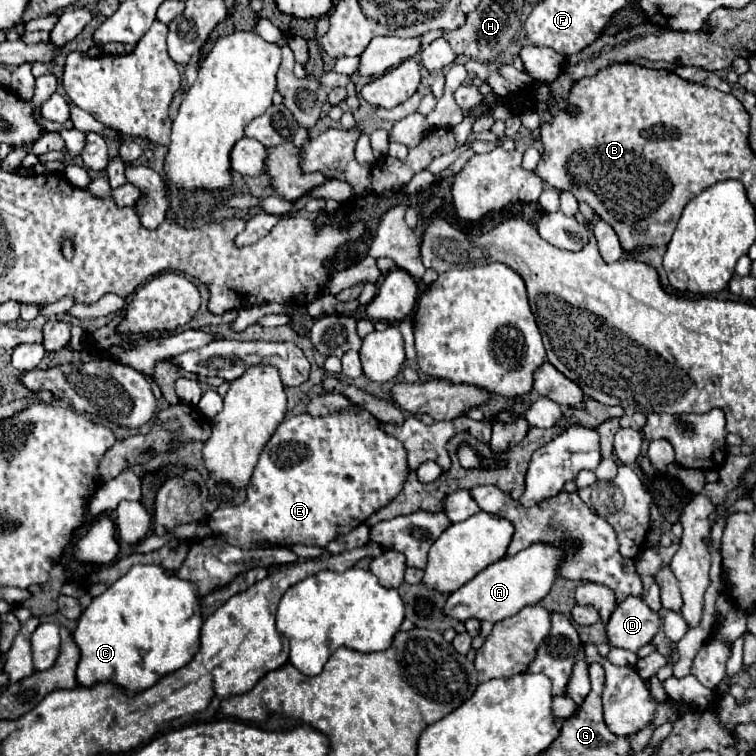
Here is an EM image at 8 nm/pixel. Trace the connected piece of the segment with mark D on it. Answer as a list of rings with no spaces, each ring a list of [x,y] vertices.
[[[627,597],[619,603],[605,625],[605,635],[611,647],[639,651],[647,645],[661,625],[661,617],[653,613],[639,597]]]

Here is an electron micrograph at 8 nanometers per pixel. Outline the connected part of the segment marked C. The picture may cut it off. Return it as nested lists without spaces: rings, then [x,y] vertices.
[[[133,565],[81,613],[73,639],[81,651],[77,685],[111,683],[127,697],[153,687],[161,677],[181,669],[197,653],[203,617],[195,585],[169,575],[159,565]]]

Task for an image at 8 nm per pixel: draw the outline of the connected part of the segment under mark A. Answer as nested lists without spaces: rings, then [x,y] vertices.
[[[569,541],[563,547],[535,543],[529,549],[519,551],[515,557],[503,557],[501,561],[485,567],[469,583],[465,583],[461,589],[453,591],[447,597],[443,607],[445,617],[453,617],[461,623],[465,623],[467,619],[497,623],[507,617],[513,617],[527,605],[537,605],[549,593],[553,581],[557,579],[557,567],[569,545]]]

